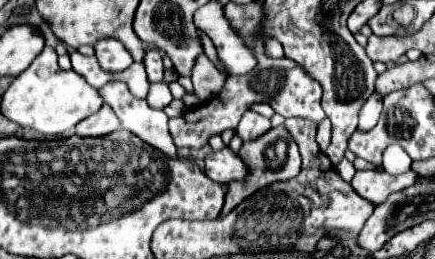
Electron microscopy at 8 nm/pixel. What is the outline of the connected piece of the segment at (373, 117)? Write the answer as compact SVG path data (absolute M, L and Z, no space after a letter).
M372 94L364 106L362 106L359 112L358 129L362 131L368 131L372 129L380 118L380 112L382 112L382 96L380 94Z

